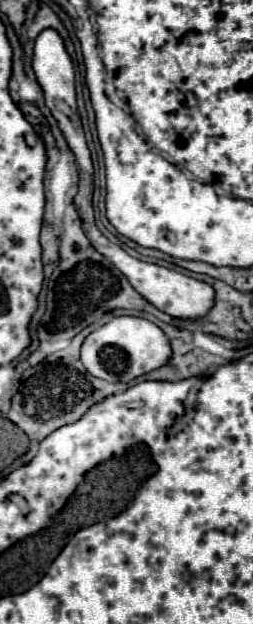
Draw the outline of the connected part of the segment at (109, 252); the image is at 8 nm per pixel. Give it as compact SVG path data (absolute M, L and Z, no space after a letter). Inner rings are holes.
M77 192L77 196L73 198L75 206L77 206L77 212L83 220L83 232L85 236L89 238L89 242L93 244L93 248L103 254L105 258L109 258L115 268L119 272L125 274L125 278L129 280L129 284L145 298L149 300L155 308L171 314L173 318L199 318L203 316L203 312L207 312L207 308L211 308L211 296L215 296L213 288L201 280L195 280L191 276L185 276L181 272L175 272L175 270L169 270L169 268L163 268L163 266L157 266L157 264L147 264L147 262L141 262L133 256L129 256L125 250L121 250L117 244L107 244L105 246L105 236L97 230L95 226L95 218L93 218L93 206L91 206L91 196L83 194L83 192Z

